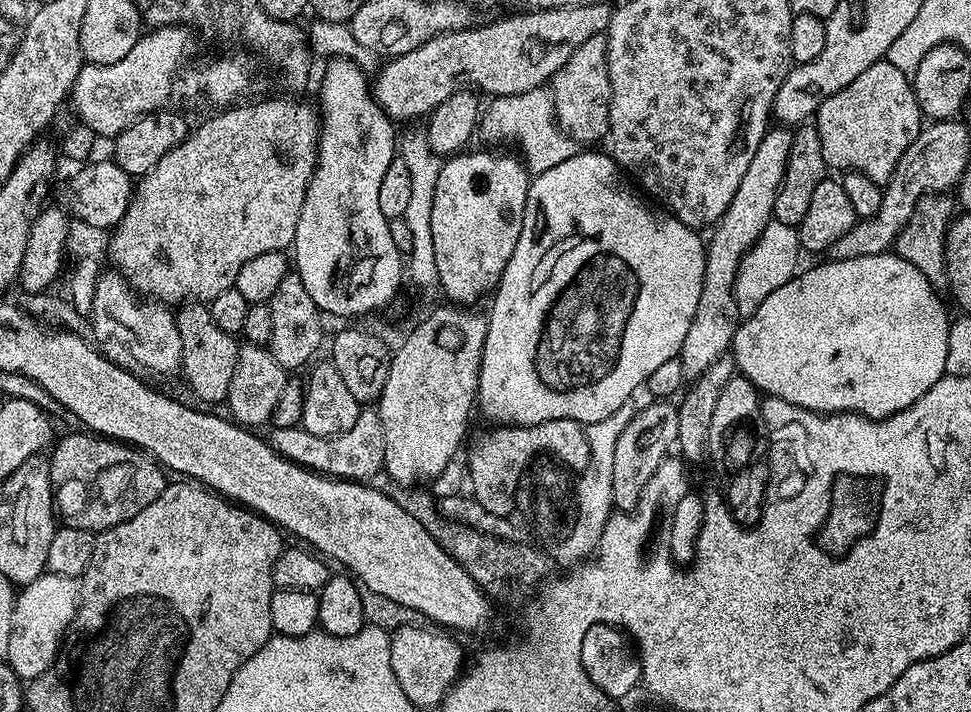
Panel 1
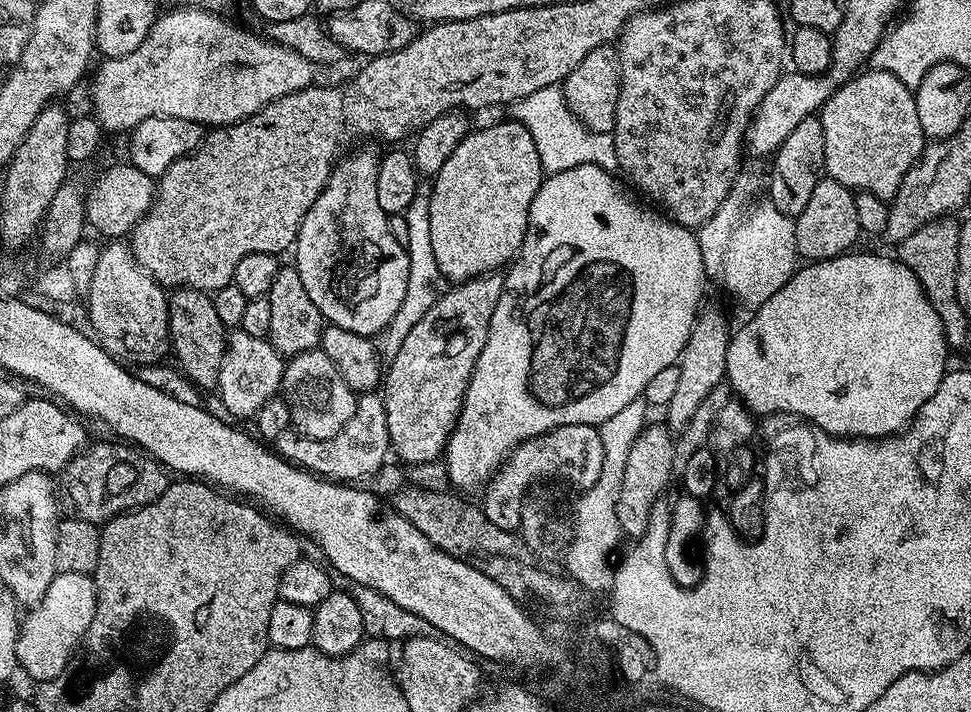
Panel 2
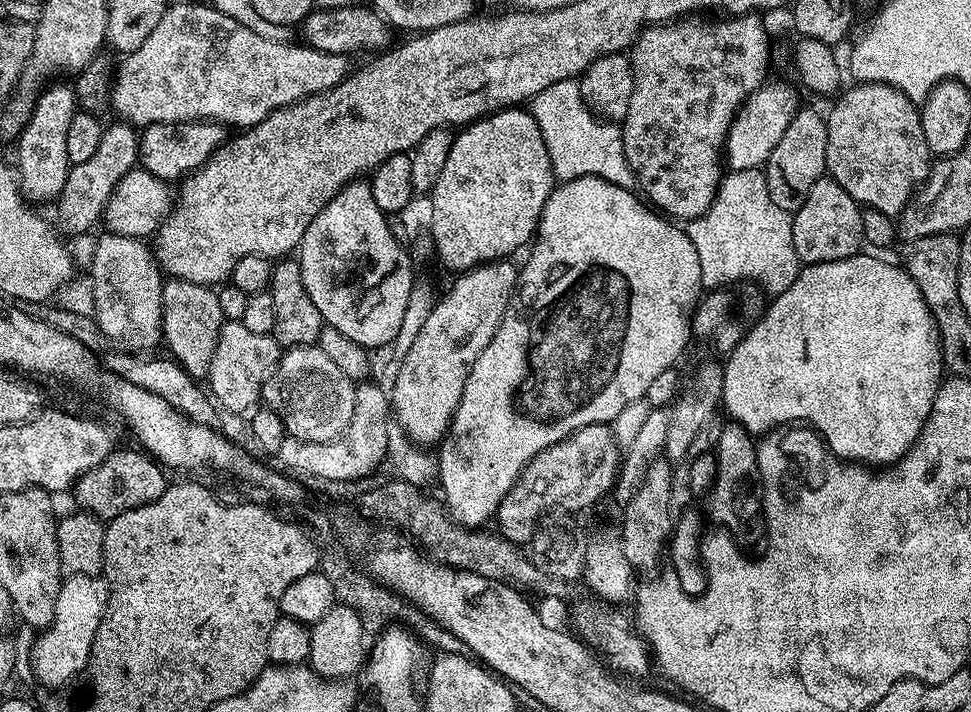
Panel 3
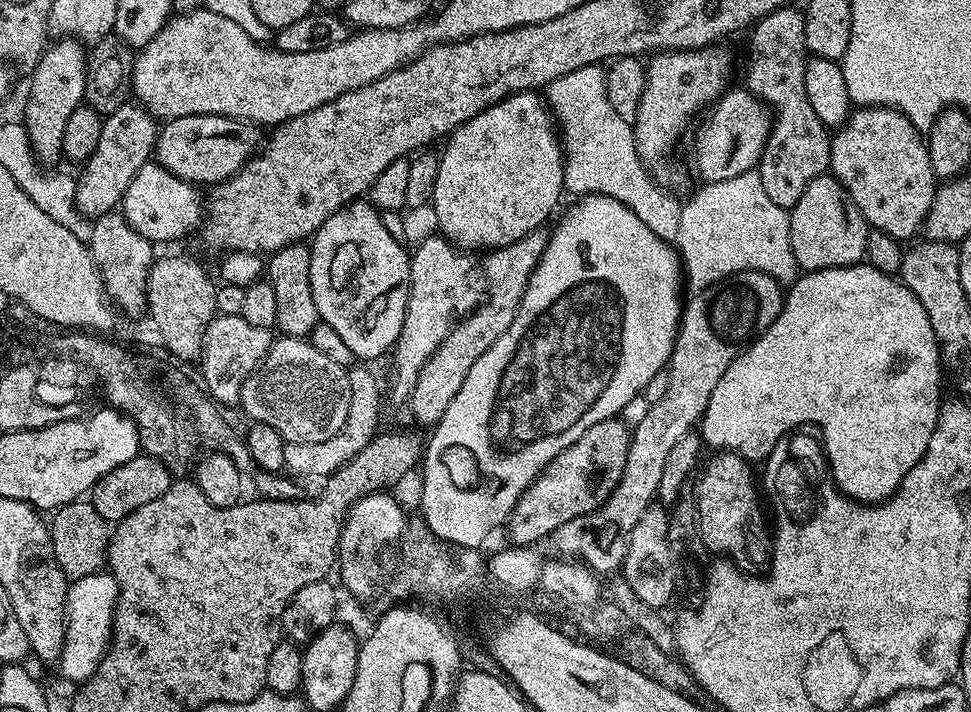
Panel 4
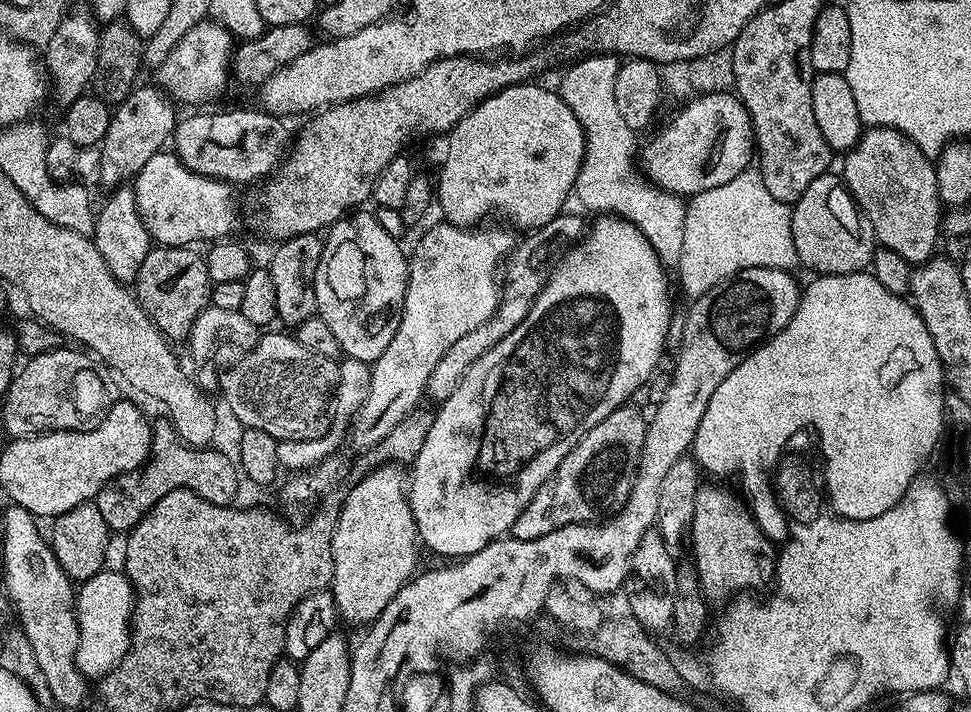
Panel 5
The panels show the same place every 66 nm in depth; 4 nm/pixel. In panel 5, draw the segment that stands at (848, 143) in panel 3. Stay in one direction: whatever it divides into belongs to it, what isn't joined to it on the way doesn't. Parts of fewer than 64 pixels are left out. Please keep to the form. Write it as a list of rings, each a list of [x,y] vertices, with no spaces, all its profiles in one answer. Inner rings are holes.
[[[868,128],[843,160],[844,185],[876,232],[879,247],[894,250],[894,254],[913,266],[931,260],[937,251],[936,239],[942,236],[942,201],[938,194],[935,163],[926,154],[922,154],[922,150],[918,150],[918,146],[914,146],[910,138],[893,128]]]

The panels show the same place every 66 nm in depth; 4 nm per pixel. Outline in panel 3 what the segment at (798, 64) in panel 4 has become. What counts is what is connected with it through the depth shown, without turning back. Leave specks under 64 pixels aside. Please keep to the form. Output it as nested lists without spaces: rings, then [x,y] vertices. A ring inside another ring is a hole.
[[[801,107],[782,135],[782,139],[778,141],[778,146],[774,146],[768,163],[762,168],[774,206],[791,214],[800,209],[802,202],[806,202],[806,194],[810,194],[814,182],[818,182],[820,177],[825,175],[828,166],[826,162],[827,141],[827,119],[821,113],[819,116],[812,108]]]

